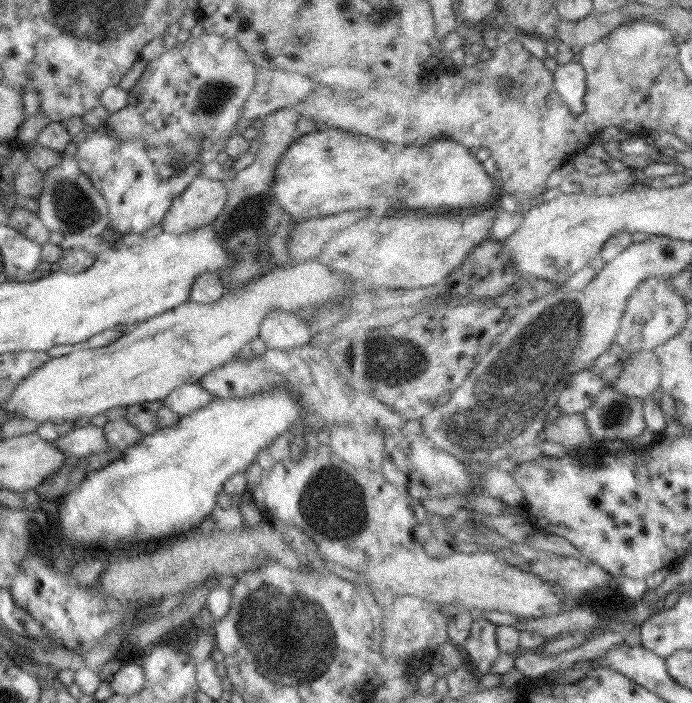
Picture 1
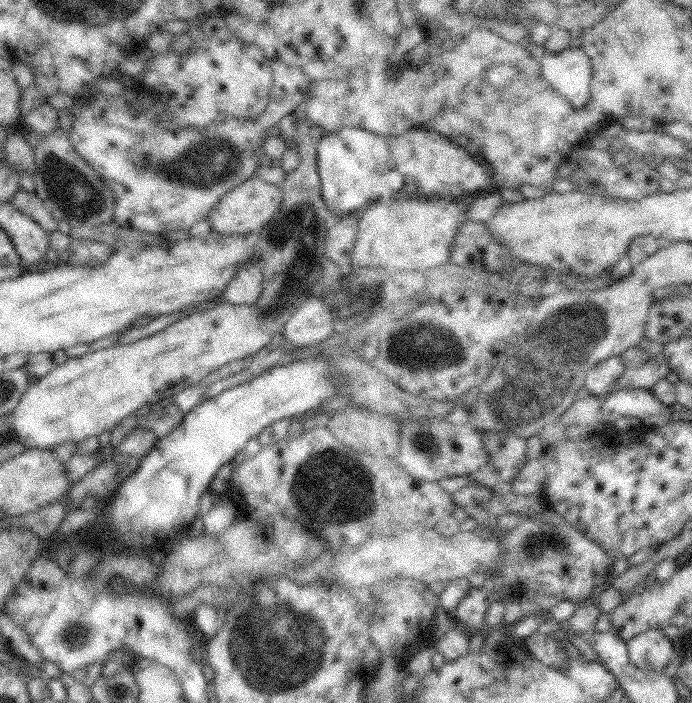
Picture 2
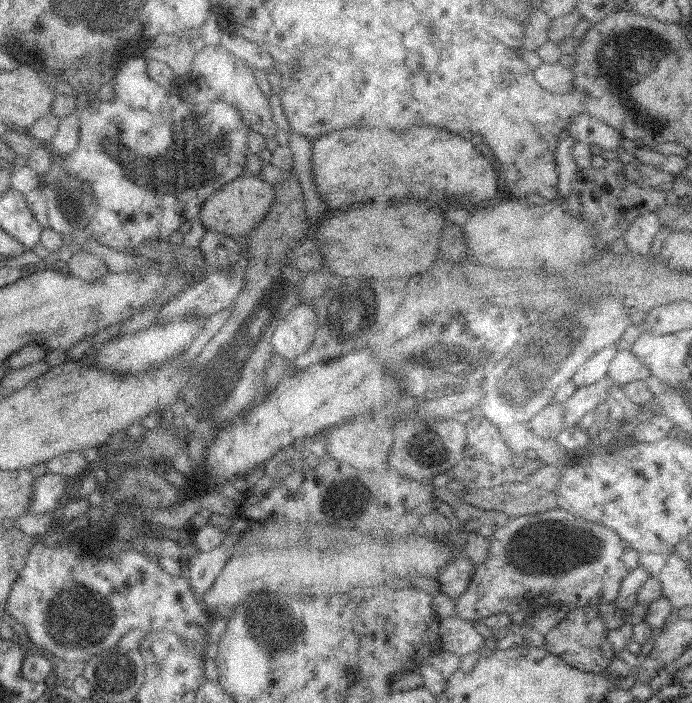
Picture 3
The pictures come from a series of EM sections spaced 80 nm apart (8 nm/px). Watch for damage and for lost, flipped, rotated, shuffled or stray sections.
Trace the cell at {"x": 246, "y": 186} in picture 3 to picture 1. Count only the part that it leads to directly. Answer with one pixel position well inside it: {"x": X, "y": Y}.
{"x": 199, "y": 204}

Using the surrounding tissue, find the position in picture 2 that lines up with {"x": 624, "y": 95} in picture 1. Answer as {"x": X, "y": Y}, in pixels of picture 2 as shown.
{"x": 635, "y": 83}

